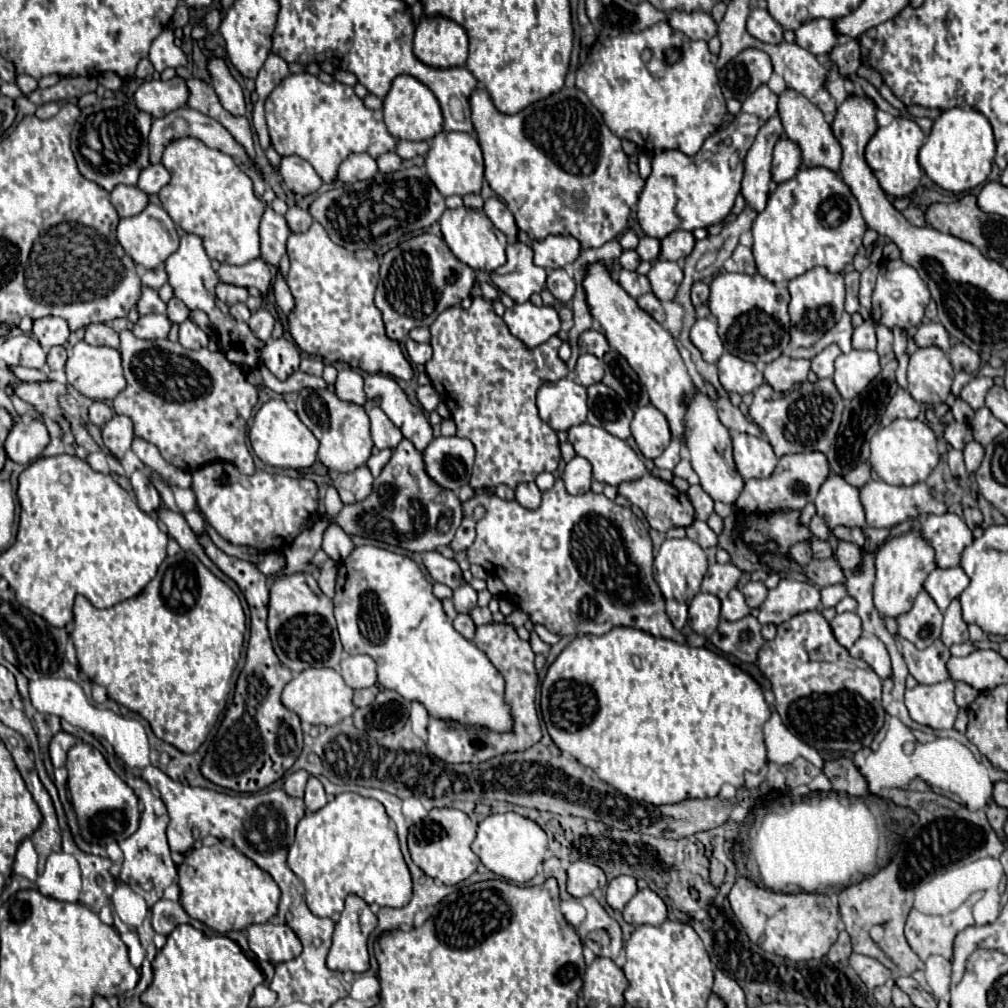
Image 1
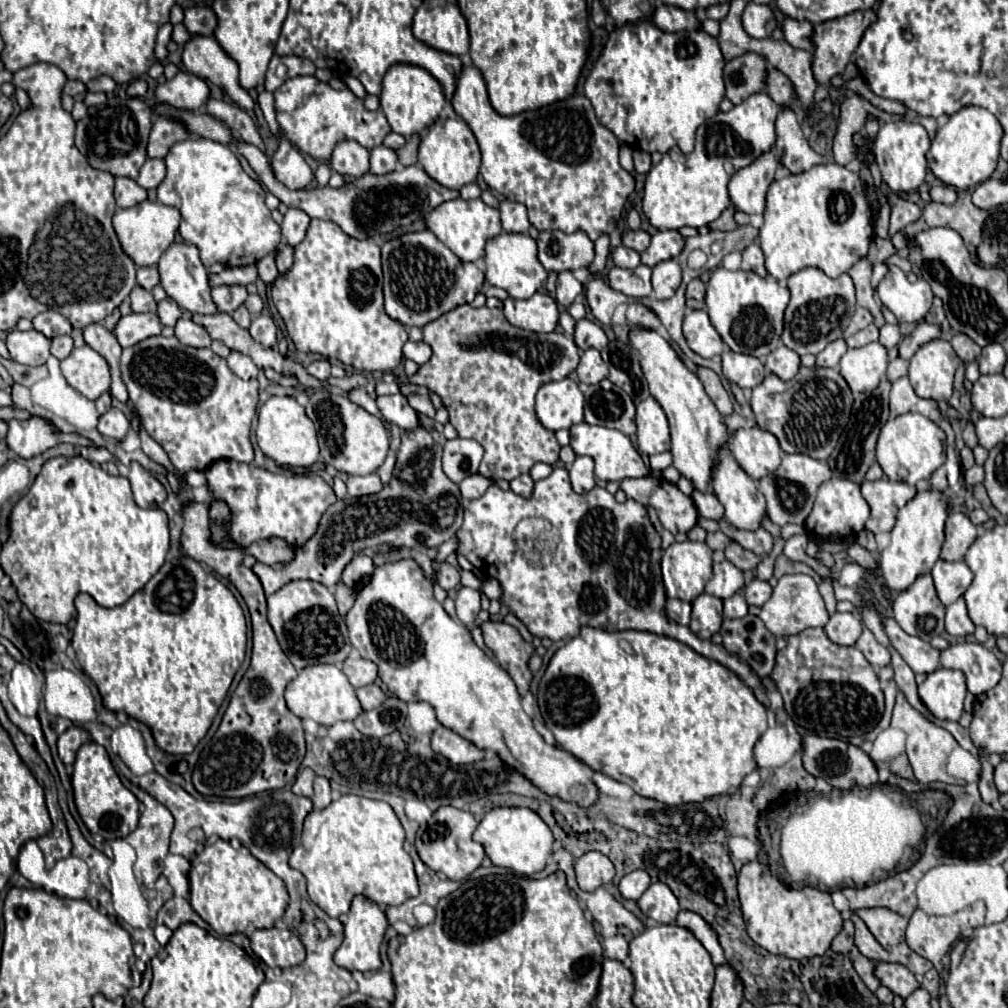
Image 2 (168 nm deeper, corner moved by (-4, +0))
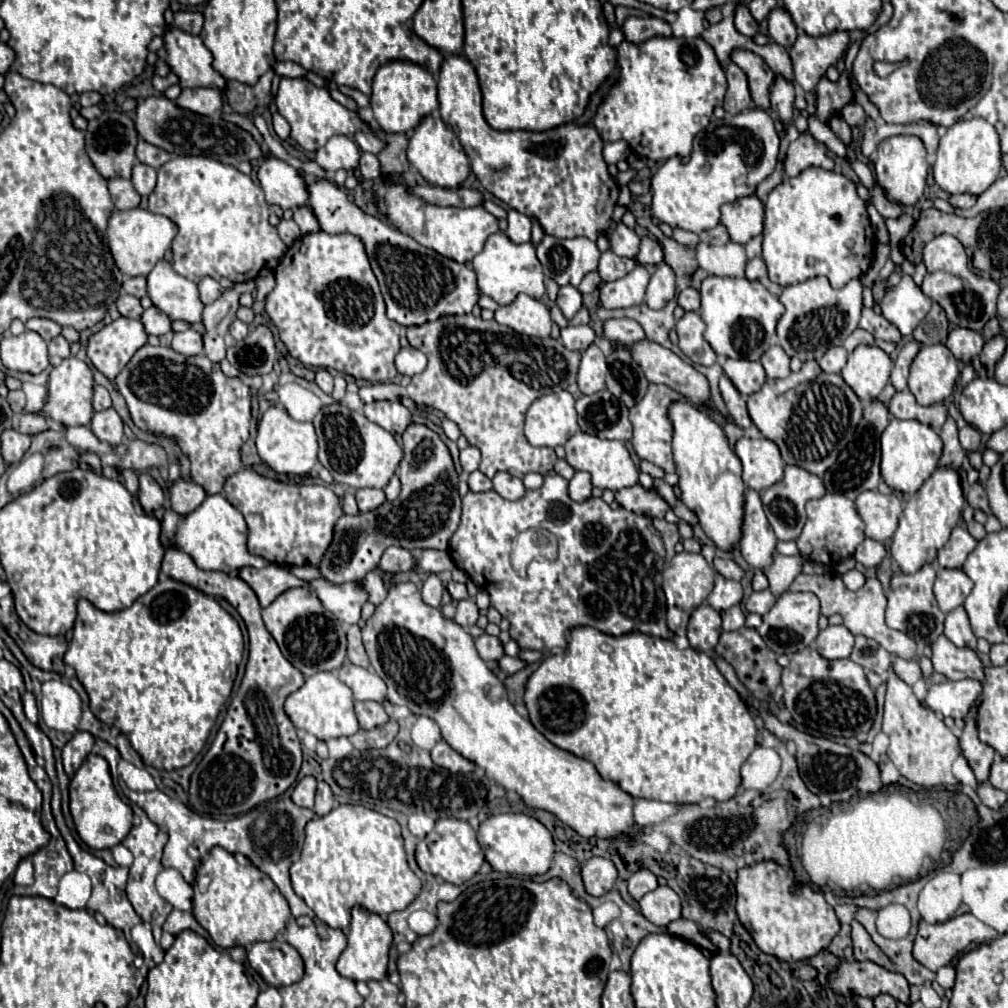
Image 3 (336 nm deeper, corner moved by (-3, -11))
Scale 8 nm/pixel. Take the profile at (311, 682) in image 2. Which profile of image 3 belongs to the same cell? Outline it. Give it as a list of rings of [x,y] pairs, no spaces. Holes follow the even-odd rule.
[[[318,672],[310,678],[306,678],[304,686],[286,698],[284,712],[296,728],[302,728],[302,730],[314,734],[318,740],[352,736],[360,730],[356,714],[354,714],[352,690],[344,682],[340,682],[340,678],[334,672]]]

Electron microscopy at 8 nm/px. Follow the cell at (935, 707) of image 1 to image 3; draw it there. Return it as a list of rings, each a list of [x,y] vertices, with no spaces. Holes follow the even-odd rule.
[[[972,678],[964,680],[950,680],[944,684],[932,684],[924,698],[924,704],[934,710],[936,714],[950,716],[954,720],[964,718],[970,706],[980,698],[982,684]]]

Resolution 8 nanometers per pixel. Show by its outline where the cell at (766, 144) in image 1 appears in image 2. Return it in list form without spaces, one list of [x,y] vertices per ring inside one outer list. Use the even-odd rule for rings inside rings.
[[[773,151],[761,153],[753,165],[739,169],[729,181],[729,195],[733,205],[743,213],[763,213],[765,209],[765,193],[769,185],[775,181],[777,159]]]

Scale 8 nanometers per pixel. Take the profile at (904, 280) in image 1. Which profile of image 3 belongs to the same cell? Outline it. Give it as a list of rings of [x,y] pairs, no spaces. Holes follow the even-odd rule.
[[[896,265],[895,272],[902,276],[902,280],[896,288],[886,292],[880,308],[884,318],[890,320],[902,332],[902,336],[910,336],[928,314],[932,300],[914,284],[912,276],[902,273],[900,265]]]

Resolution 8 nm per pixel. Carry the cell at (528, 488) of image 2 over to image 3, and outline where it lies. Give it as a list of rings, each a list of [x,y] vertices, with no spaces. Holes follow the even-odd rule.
[[[498,472],[494,478],[492,478],[492,484],[494,484],[494,490],[506,498],[506,500],[518,500],[524,496],[526,488],[522,484],[520,478],[508,474],[508,472]]]

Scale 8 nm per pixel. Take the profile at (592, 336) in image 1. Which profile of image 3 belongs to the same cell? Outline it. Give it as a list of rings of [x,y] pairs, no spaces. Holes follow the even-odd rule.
[[[566,326],[560,328],[560,340],[568,350],[584,352],[592,340],[594,340],[594,330],[590,326]]]

